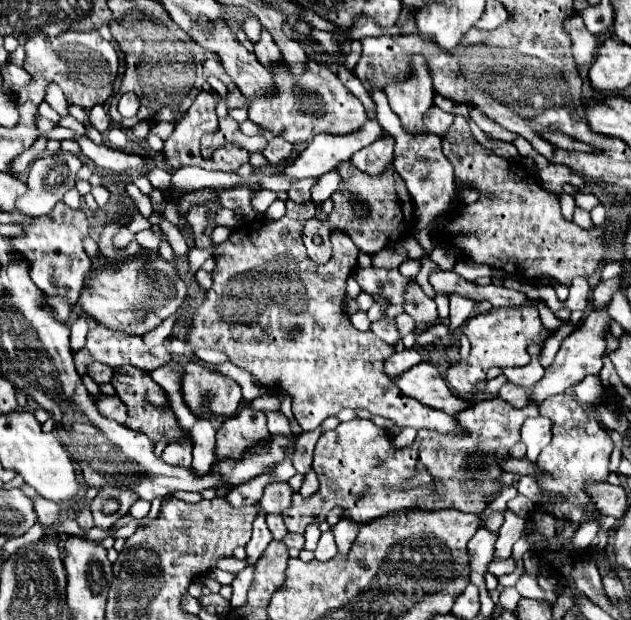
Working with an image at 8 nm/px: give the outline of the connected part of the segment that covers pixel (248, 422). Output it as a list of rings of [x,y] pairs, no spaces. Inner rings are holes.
[[[243,407],[237,415],[229,417],[217,427],[215,435],[215,461],[241,461],[243,453],[259,443],[269,443],[267,417],[263,411]]]

